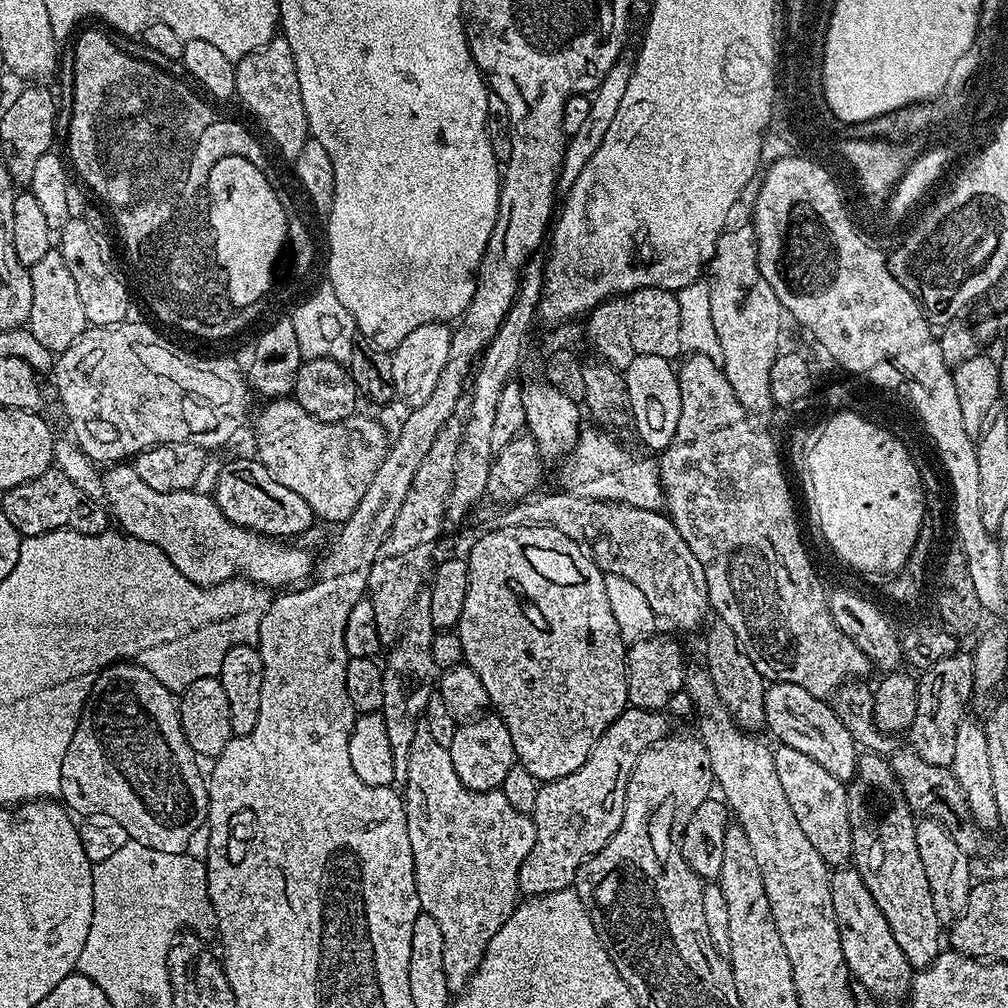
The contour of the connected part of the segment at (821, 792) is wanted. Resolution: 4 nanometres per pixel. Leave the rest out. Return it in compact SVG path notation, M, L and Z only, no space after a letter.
M780 744L772 753L774 770L782 782L782 791L798 818L798 826L810 838L810 846L818 850L825 864L833 869L843 868L852 859L852 827L848 813L848 789L845 781L830 774L825 767L814 762L808 754L802 754L788 745Z

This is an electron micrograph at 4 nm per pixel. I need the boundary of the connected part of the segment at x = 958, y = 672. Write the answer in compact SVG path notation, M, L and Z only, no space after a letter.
M958 650L952 656L934 662L919 673L916 682L918 710L914 712L914 722L908 727L906 739L913 752L934 766L949 767L954 758L954 745L958 739L958 726L965 719L964 707L974 693L974 662L971 655Z

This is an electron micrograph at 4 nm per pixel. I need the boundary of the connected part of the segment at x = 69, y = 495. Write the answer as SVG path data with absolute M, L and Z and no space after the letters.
M59 470L43 472L38 478L3 493L2 507L6 510L6 518L10 518L10 526L14 526L21 537L57 532L63 528L96 536L110 528L109 509L97 497L87 496Z

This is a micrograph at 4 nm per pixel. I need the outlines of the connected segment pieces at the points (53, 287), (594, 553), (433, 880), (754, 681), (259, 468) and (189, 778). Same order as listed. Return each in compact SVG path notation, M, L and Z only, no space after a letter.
M58 250L50 251L39 262L34 262L30 271L32 297L26 327L47 350L59 354L66 351L90 327L86 314L82 311L78 290L74 287L74 278Z
M537 490L531 492L526 498L513 500L507 505L503 512L500 508L479 509L480 520L484 524L496 525L502 528L553 528L562 530L594 563L600 567L603 573L621 575L622 578L634 582L638 589L646 594L646 599L650 602L650 607L654 614L661 620L669 620L672 624L677 624L680 628L700 628L705 627L710 616L710 605L708 603L708 587L706 586L706 574L702 562L694 558L694 550L686 546L686 538L678 534L674 522L660 510L642 510L638 506L629 504L619 504L613 500L592 500L589 496L571 496L563 490L556 492L544 492Z
M417 727L414 746L410 746L410 762L402 782L406 826L410 834L410 850L414 850L414 878L418 886L420 911L430 914L442 926L442 963L446 969L446 986L449 993L459 994L467 989L472 976L484 957L490 938L510 918L518 903L518 874L526 854L536 841L536 827L531 815L514 810L506 802L502 791L477 794L462 786L462 778L450 762L446 748L438 746L428 729Z
M723 622L709 623L706 628L708 641L704 644L704 660L708 677L718 690L718 698L726 706L733 720L745 730L760 730L765 727L766 718L766 681L764 675L756 668L744 647L737 640L734 630Z
M259 459L232 460L221 467L216 486L214 499L217 506L240 528L250 528L261 536L273 538L298 538L308 528L313 527L314 517L306 498L294 494L294 490L282 486L266 470Z
M109 664L94 682L74 738L70 738L66 758L62 758L60 796L73 813L105 812L126 830L129 840L142 842L142 846L150 846L150 850L187 853L188 843L199 828L201 831L205 827L208 819L208 785L205 773L200 773L196 763L198 757L186 742L180 725L180 710L174 693L140 664Z

